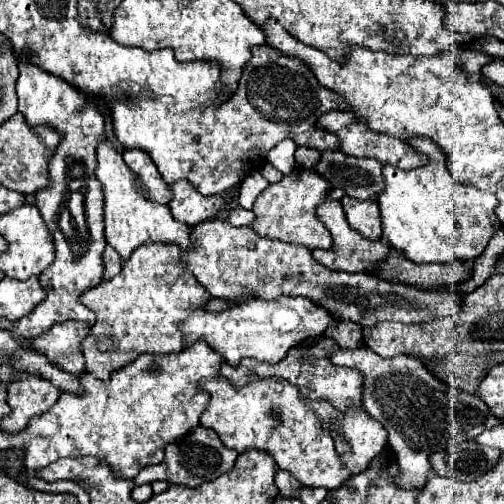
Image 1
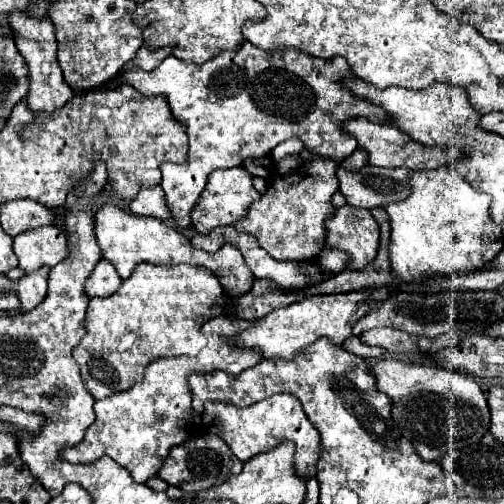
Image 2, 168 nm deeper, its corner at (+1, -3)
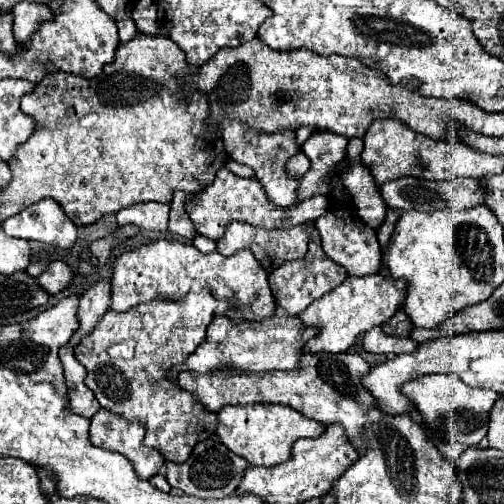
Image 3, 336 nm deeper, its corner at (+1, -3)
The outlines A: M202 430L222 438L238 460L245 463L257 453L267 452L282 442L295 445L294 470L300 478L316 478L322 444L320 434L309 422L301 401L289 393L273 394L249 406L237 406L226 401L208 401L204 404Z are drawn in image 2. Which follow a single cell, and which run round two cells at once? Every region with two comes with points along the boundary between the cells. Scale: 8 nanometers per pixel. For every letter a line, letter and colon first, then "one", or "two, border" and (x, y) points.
A: one

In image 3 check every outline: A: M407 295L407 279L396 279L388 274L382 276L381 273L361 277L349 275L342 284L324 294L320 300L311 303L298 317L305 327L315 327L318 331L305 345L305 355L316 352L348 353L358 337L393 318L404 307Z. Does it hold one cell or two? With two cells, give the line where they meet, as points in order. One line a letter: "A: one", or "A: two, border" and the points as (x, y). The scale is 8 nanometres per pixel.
A: one

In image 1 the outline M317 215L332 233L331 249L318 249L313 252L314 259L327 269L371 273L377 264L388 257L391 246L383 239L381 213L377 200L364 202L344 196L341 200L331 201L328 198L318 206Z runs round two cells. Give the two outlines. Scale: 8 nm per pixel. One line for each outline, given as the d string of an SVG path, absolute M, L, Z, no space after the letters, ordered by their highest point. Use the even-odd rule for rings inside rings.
M344 196L340 200L346 220L352 229L369 241L383 239L382 220L377 200L358 201L353 197Z
M328 198L326 202L322 202L321 205L318 206L317 215L319 219L322 220L322 224L332 233L333 244L331 249L318 249L313 252L314 259L316 259L318 263L321 263L321 265L326 266L327 269L333 269L333 271L371 273L375 270L377 264L388 257L391 246L389 246L384 239L369 241L361 237L358 231L352 229L348 220L346 220L340 200L331 201Z

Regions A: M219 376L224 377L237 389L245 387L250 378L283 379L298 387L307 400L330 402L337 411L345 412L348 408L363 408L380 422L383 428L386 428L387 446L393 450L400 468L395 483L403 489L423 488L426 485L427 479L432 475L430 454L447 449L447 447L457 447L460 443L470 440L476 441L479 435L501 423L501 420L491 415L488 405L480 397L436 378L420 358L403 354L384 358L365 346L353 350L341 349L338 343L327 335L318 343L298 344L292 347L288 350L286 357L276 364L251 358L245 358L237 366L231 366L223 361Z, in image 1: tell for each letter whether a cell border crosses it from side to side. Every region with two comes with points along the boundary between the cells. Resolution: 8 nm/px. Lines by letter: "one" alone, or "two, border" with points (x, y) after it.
A: two, border (339, 348), (329, 358), (335, 364), (356, 369), (362, 375), (363, 407)

